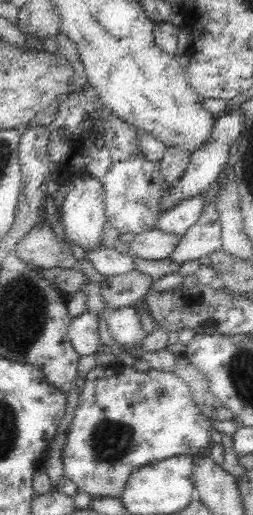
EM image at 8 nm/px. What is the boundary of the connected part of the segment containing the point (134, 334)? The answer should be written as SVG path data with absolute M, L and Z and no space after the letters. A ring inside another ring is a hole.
M135 306L110 310L107 313L108 332L115 346L137 345L142 342L146 332L141 328L141 322Z

